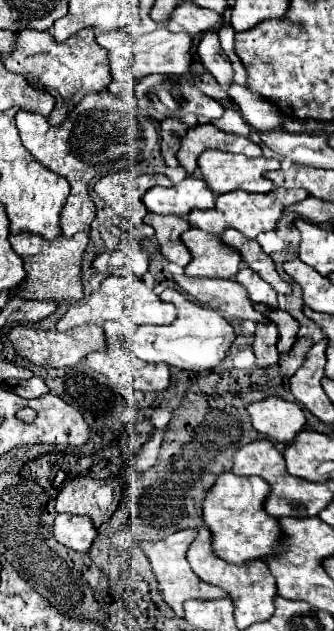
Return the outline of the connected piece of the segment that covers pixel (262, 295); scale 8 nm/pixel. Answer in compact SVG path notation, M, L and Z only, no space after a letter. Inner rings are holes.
M242 263L240 271L236 273L236 281L248 289L248 295L254 303L266 303L270 307L276 307L276 291L260 275L256 275L248 265Z

